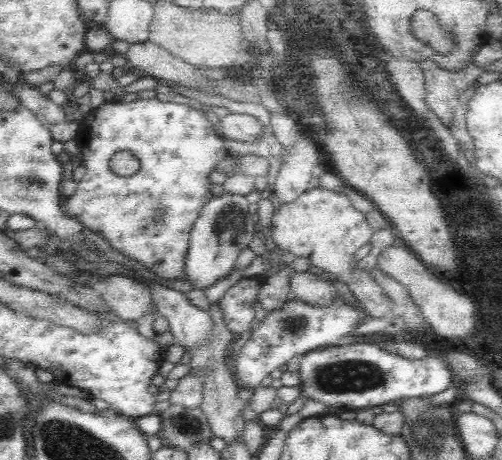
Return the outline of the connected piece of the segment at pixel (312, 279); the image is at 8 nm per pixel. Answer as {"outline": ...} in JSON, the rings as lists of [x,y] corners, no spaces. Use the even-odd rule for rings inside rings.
{"outline":[[[309,270],[294,272],[288,279],[288,291],[293,297],[310,305],[332,303],[336,293],[334,286]]]}

